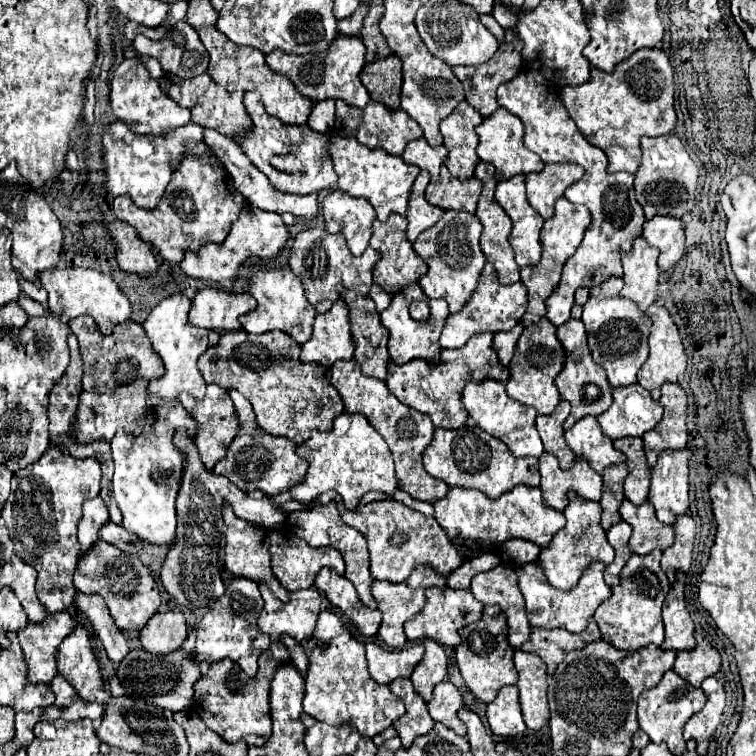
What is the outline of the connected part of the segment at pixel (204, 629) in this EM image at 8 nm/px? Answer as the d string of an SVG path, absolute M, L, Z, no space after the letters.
M234 577L226 587L224 595L216 599L214 607L196 625L196 653L208 655L206 663L230 657L248 675L256 675L258 657L270 647L270 635L264 635L258 627L258 617L262 611L262 597L258 585L246 577Z

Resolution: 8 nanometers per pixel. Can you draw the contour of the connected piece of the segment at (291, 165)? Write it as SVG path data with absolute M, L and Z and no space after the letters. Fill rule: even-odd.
M288 155L284 157L284 161L270 161L276 169L284 169L284 171L290 171L290 173L298 173L302 169L300 161L294 157L294 155Z

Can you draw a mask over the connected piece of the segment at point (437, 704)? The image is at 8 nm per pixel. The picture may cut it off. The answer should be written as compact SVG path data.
M442 681L440 685L436 685L434 697L428 703L430 717L434 721L440 721L442 725L452 729L454 733L466 735L466 725L456 717L460 707L462 707L462 695L450 681Z

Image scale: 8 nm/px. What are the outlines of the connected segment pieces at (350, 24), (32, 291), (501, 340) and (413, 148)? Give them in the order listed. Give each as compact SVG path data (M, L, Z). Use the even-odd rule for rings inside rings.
M366 1L366 3L362 3L362 5L356 9L356 13L354 13L352 17L340 19L340 21L338 21L338 29L340 29L342 33L348 33L348 35L358 35L360 29L362 29L364 17L366 17L366 13L370 11L370 5L372 5L372 1Z
M20 277L20 287L22 287L22 291L24 291L30 299L34 299L34 301L38 301L38 303L44 303L44 301L48 299L46 293L44 293L44 287L38 285L38 283L34 283L34 281L28 281L28 279Z
M520 323L520 325L514 325L512 331L500 331L500 333L494 335L494 351L496 351L498 359L500 359L500 363L506 365L506 367L512 361L514 347L516 347L516 341L518 341L522 329L524 329L524 325Z
M422 137L422 139L416 139L416 141L408 143L408 149L402 153L402 159L410 165L416 165L420 169L430 171L432 181L436 181L440 165L444 161L444 153L446 153L444 149L446 149L444 145L440 145L440 147L428 145L428 141Z

